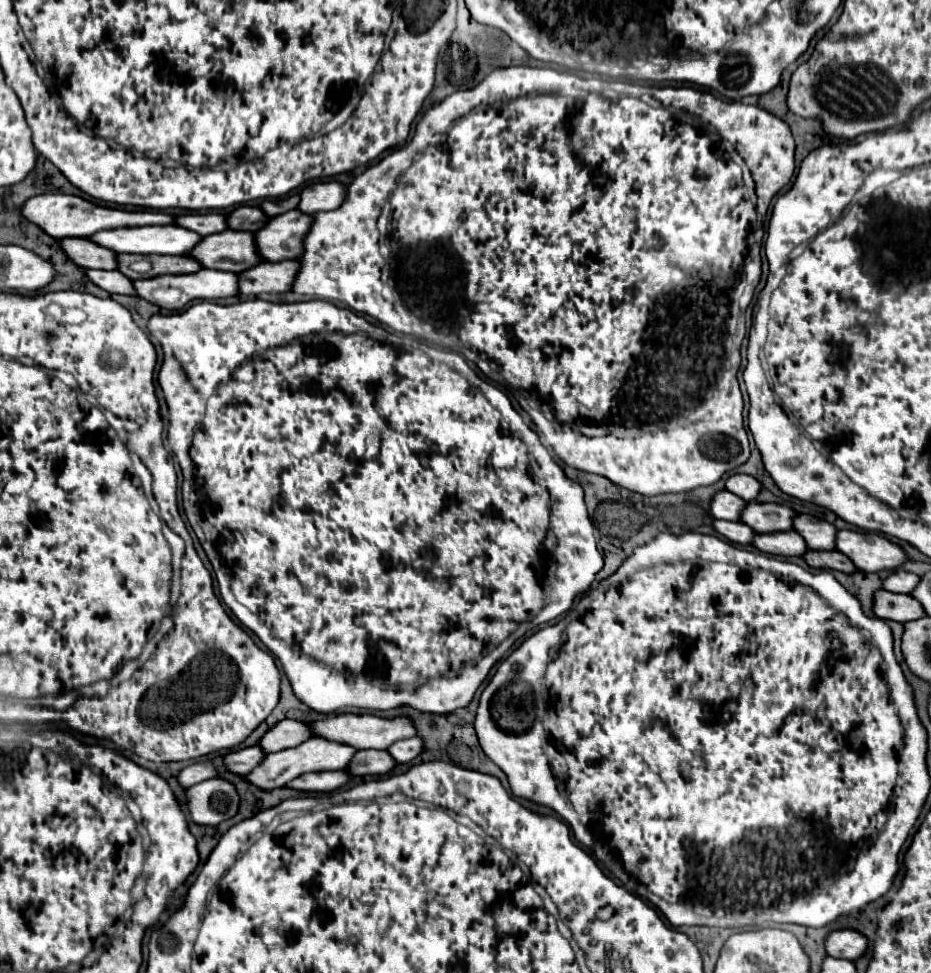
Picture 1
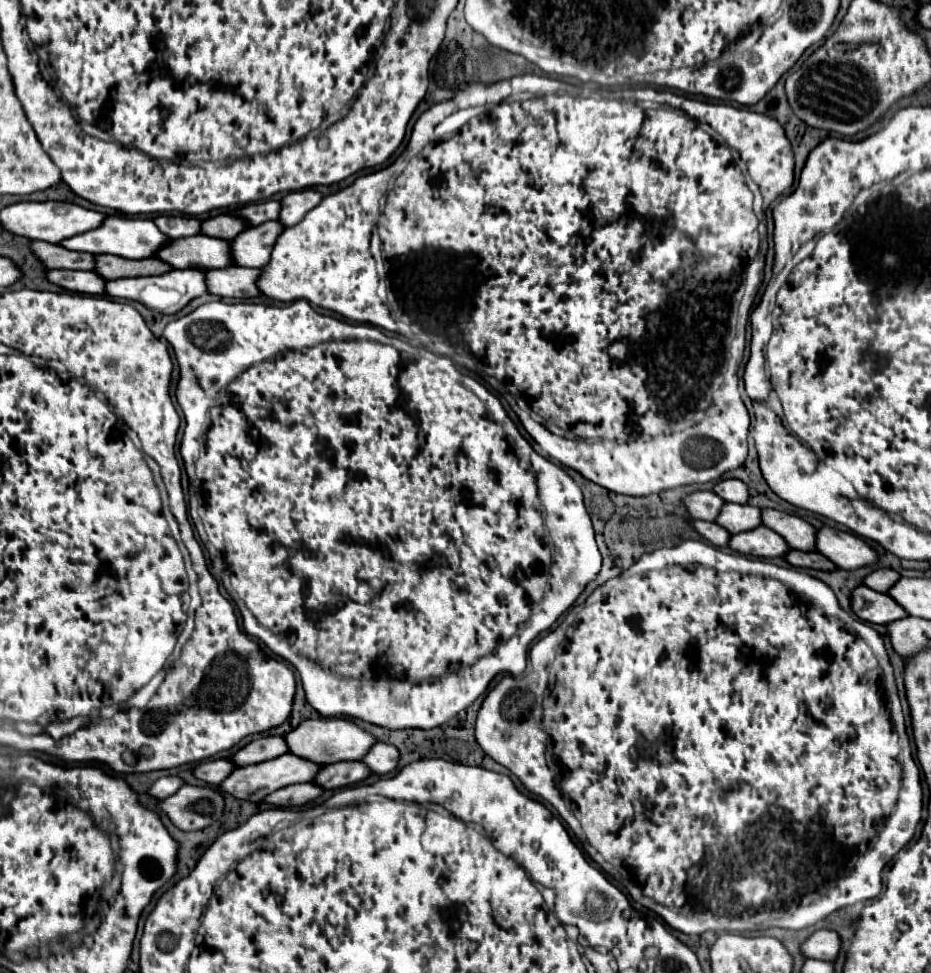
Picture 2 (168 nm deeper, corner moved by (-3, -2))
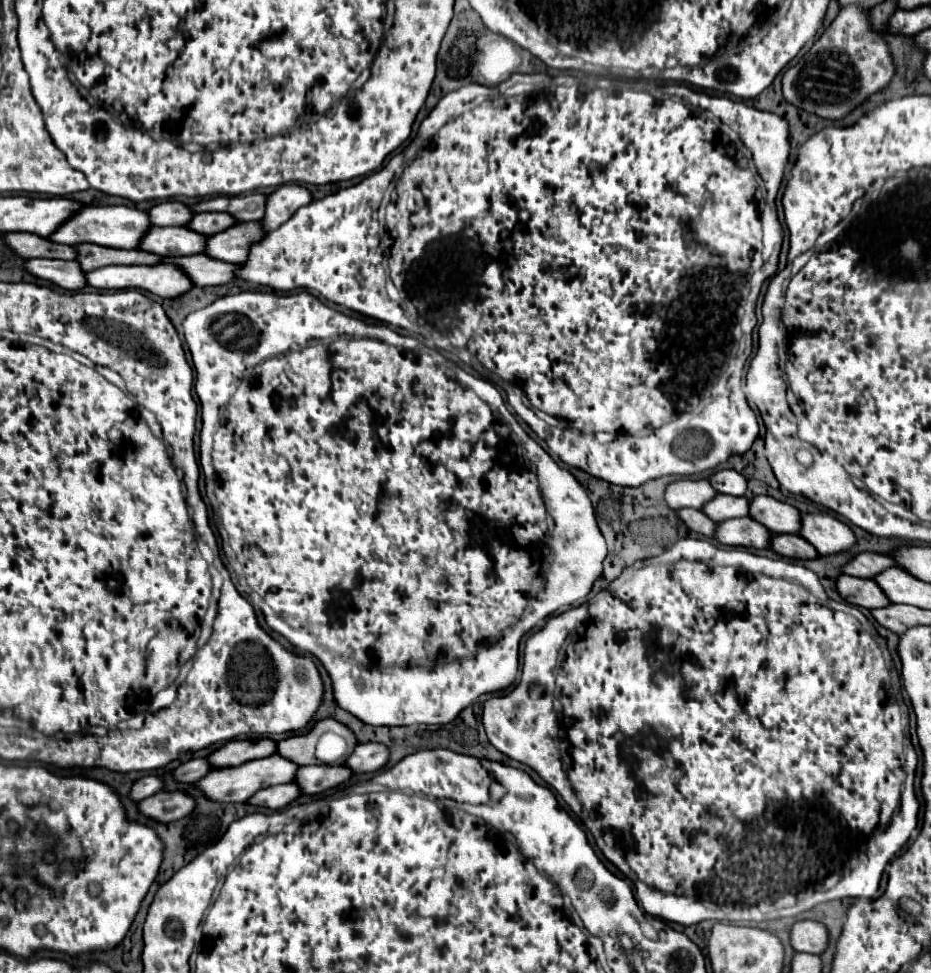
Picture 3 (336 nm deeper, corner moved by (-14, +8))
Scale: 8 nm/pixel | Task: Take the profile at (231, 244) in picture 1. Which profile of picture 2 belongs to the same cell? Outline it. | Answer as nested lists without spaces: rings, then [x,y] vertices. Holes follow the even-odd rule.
[[[196,235],[174,239],[168,249],[156,253],[174,269],[226,269],[232,265],[232,245],[226,239]]]

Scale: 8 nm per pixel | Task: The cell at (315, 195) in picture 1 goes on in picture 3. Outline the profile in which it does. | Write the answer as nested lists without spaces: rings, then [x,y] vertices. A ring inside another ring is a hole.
[[[283,185],[277,191],[273,191],[271,195],[267,195],[265,201],[265,215],[259,221],[263,231],[271,231],[279,225],[283,225],[287,219],[293,217],[293,213],[311,203],[311,193],[301,187],[301,185]]]

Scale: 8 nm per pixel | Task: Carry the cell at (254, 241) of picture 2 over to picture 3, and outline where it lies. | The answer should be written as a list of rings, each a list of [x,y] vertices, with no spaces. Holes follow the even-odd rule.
[[[237,223],[221,233],[207,237],[205,255],[225,263],[243,263],[247,259],[247,243],[251,239],[259,239],[263,231],[259,231],[259,223]]]

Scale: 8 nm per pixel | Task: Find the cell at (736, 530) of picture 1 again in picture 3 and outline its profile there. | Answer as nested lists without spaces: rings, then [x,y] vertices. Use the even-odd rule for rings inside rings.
[[[677,509],[675,511],[679,521],[683,521],[687,525],[687,529],[701,533],[705,537],[711,537],[715,533],[715,523],[711,519],[707,519],[707,515],[703,515],[699,509]]]

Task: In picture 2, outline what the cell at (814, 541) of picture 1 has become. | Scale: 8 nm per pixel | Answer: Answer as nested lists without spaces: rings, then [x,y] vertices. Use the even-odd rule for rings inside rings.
[[[764,509],[762,521],[772,531],[780,533],[792,549],[816,551],[816,527],[812,527],[804,519],[800,519],[796,515],[774,511],[774,509]]]

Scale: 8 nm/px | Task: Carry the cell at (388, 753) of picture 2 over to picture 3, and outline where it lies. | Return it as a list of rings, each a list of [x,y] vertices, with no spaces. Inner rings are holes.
[[[363,743],[355,747],[355,751],[347,757],[343,765],[349,767],[351,773],[373,773],[381,769],[387,763],[387,759],[389,759],[389,751],[385,745]]]

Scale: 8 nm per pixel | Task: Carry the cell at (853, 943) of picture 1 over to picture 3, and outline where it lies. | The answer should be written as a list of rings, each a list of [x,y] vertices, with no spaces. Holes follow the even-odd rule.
[[[797,921],[789,931],[789,943],[795,951],[819,955],[827,947],[827,929],[817,921]]]

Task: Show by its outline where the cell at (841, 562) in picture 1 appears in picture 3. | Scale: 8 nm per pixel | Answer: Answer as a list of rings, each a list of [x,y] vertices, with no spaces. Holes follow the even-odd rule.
[[[771,535],[769,547],[789,559],[815,559],[817,551],[799,535]]]

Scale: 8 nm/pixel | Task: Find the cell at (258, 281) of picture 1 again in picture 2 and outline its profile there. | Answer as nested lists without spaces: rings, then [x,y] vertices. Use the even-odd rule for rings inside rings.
[[[232,265],[230,269],[210,269],[206,271],[206,277],[208,277],[208,291],[218,297],[252,299],[262,295],[256,285],[260,269]]]

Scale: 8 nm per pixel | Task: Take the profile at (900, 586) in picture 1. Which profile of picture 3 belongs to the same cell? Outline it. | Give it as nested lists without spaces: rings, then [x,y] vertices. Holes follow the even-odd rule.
[[[859,553],[851,561],[847,561],[841,567],[841,571],[845,575],[861,575],[861,577],[871,579],[875,573],[879,573],[883,569],[889,569],[893,565],[895,565],[895,561],[889,559],[887,555],[881,555],[881,553]],[[851,571],[873,571],[873,573],[851,573]]]

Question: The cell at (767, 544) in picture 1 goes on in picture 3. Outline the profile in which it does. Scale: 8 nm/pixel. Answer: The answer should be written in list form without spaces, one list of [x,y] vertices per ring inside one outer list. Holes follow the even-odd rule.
[[[739,517],[739,519],[727,519],[717,523],[713,537],[721,545],[729,545],[729,547],[765,549],[771,533],[765,531],[765,527],[759,527],[759,523],[755,523],[753,519]]]

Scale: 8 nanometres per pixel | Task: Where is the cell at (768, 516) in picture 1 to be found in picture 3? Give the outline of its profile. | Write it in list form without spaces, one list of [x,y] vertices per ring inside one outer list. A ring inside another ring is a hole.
[[[715,495],[711,501],[707,501],[703,505],[701,511],[715,523],[733,519],[733,517],[745,517],[747,515],[747,499],[733,497],[733,495]]]

